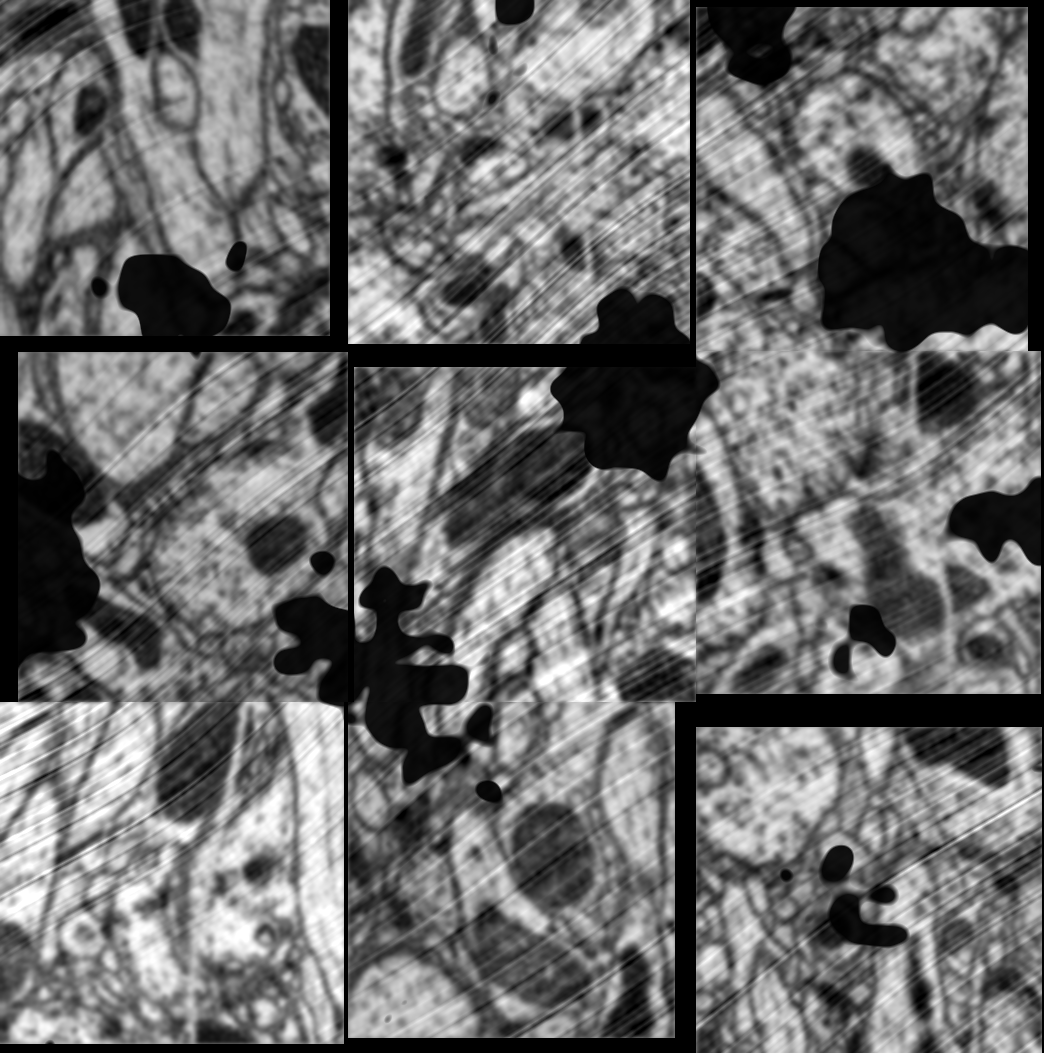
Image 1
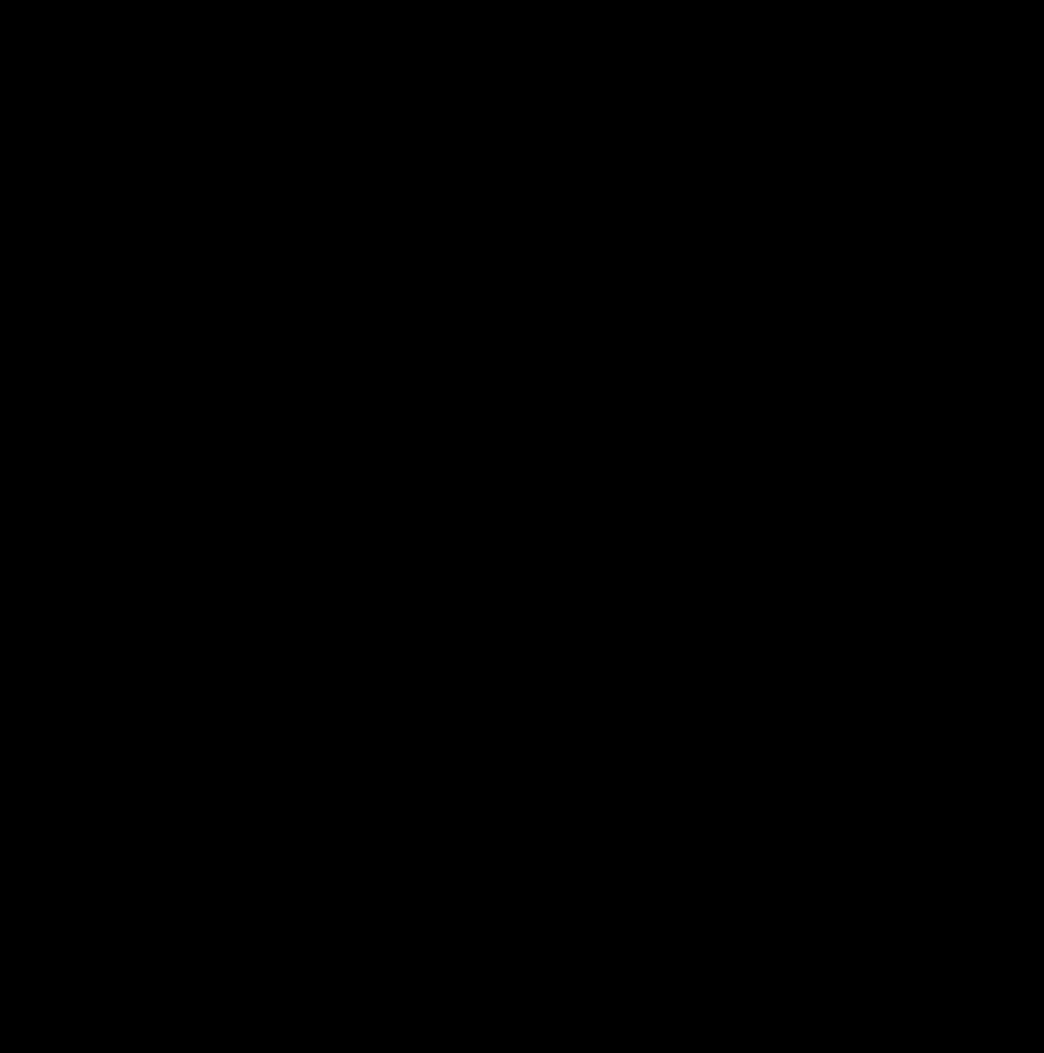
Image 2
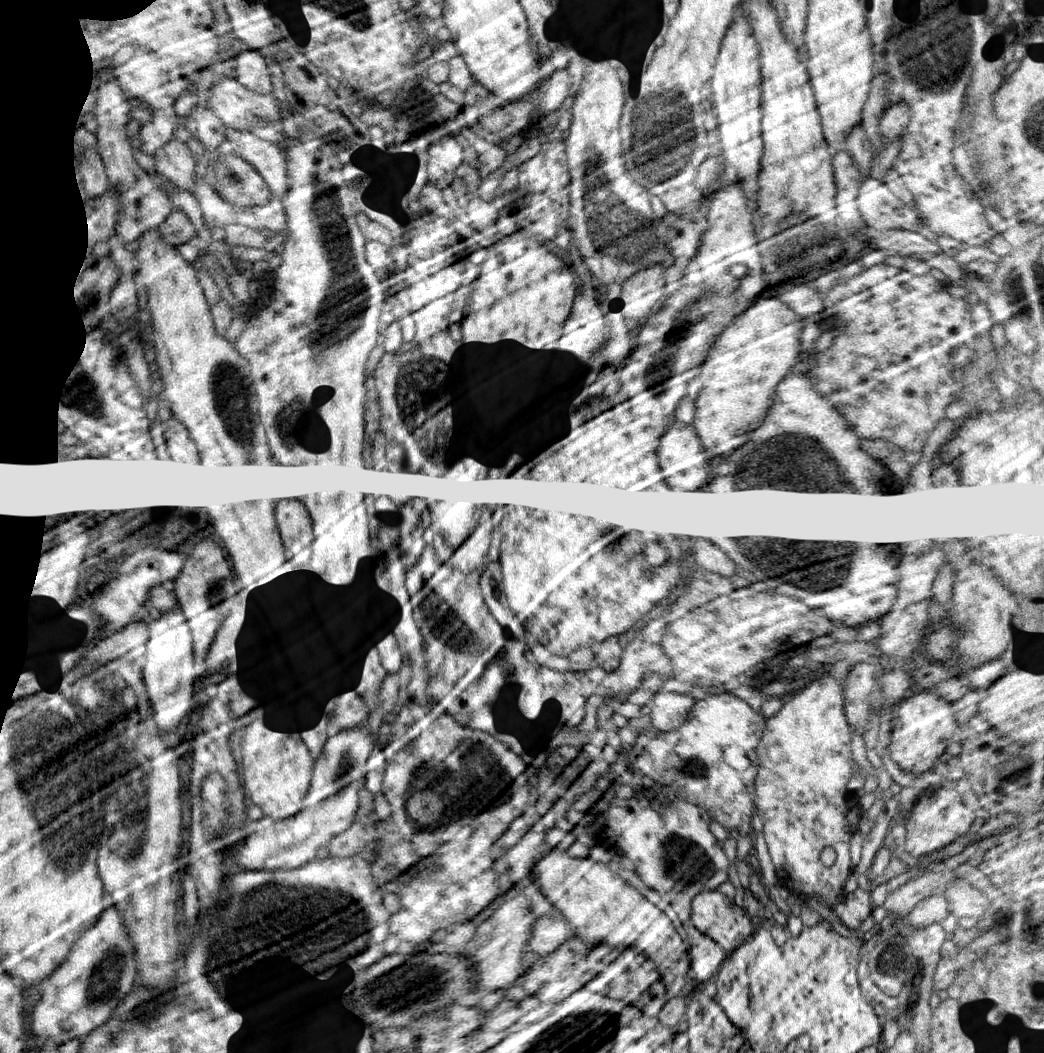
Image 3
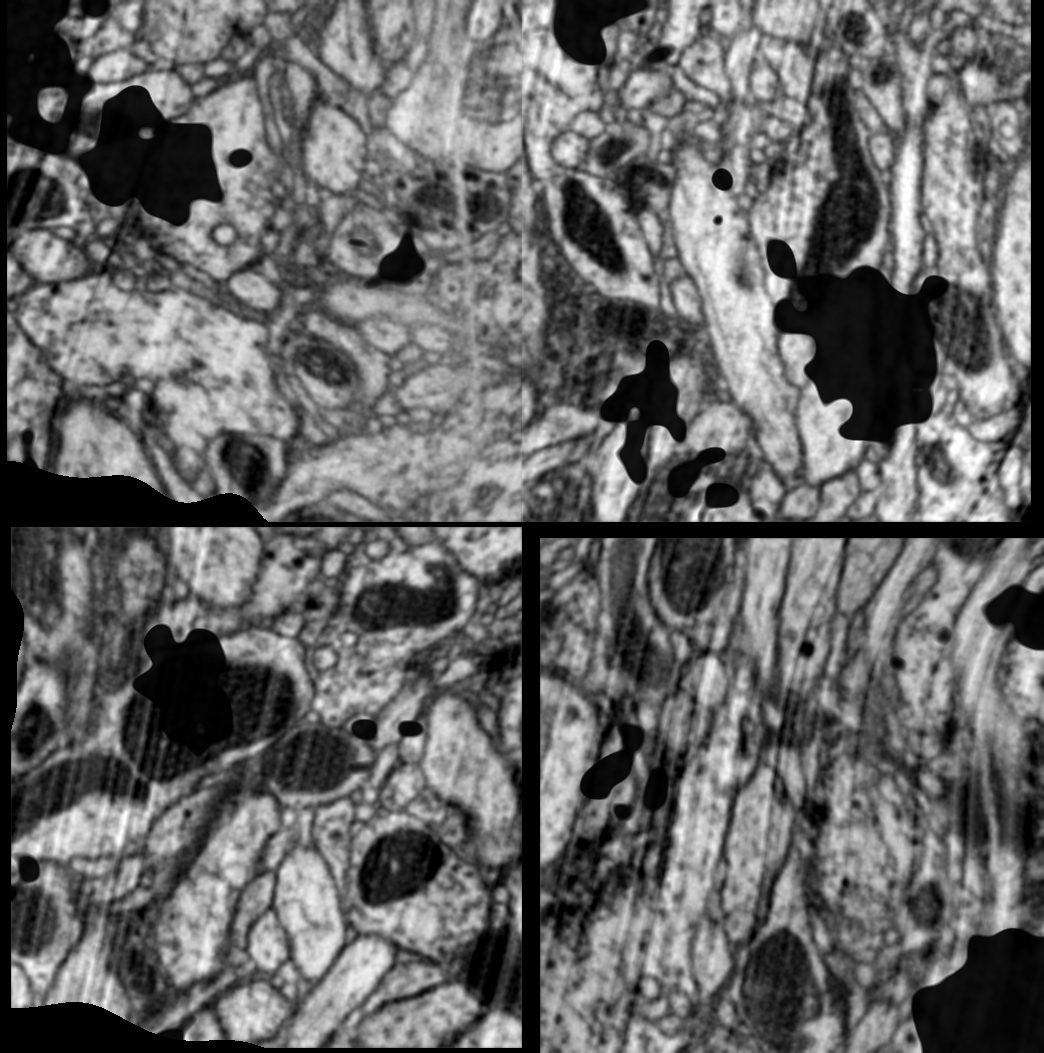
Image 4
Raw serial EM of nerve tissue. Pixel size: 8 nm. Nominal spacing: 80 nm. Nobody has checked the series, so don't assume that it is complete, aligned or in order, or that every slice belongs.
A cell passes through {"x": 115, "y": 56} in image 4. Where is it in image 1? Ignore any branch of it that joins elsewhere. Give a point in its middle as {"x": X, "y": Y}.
{"x": 925, "y": 11}

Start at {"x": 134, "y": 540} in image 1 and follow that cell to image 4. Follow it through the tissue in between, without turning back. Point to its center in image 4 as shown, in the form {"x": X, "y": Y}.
{"x": 997, "y": 428}

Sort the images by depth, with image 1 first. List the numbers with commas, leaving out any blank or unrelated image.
1, 3, 4

